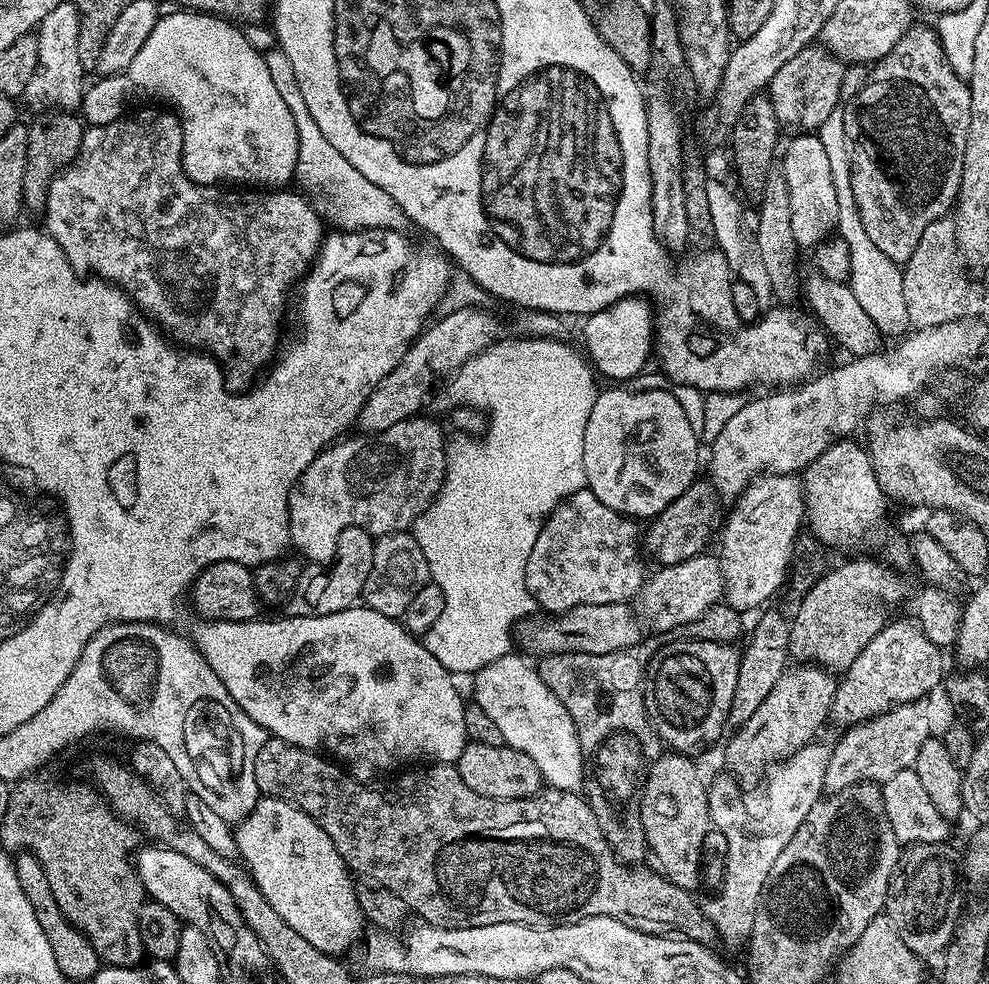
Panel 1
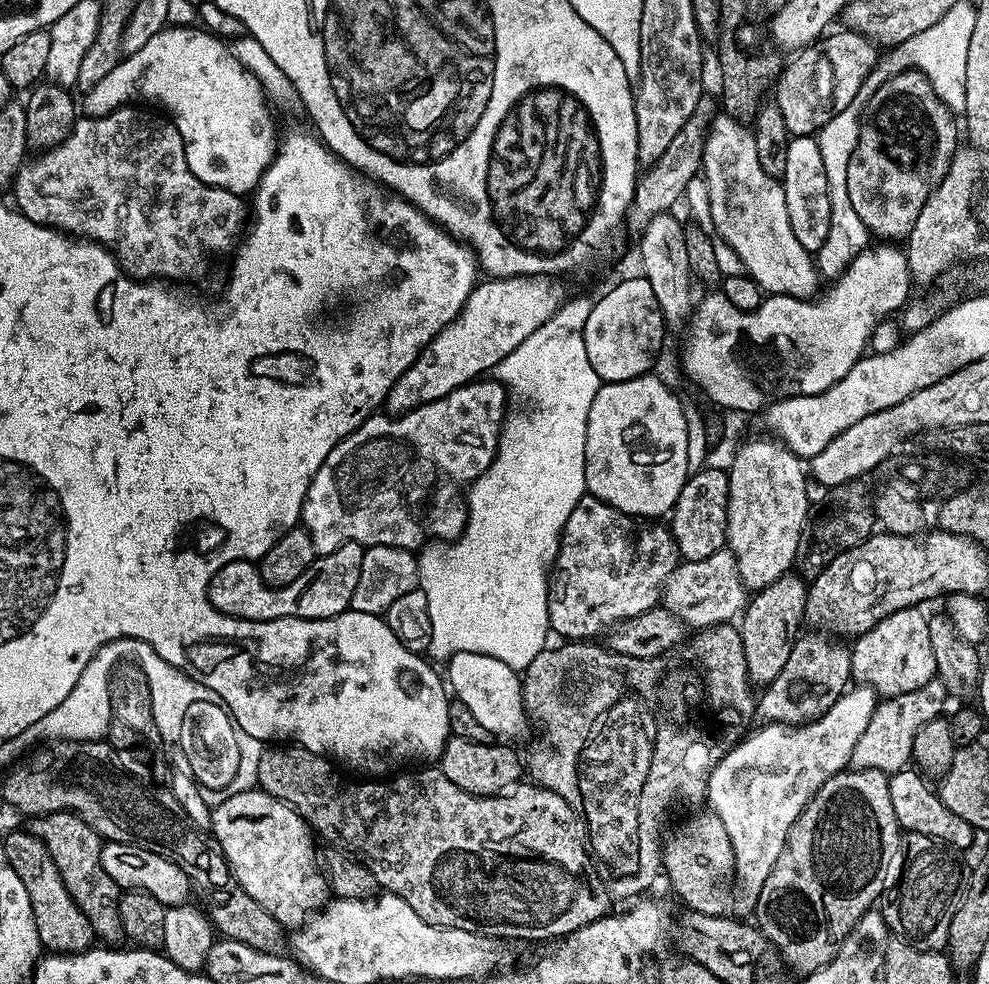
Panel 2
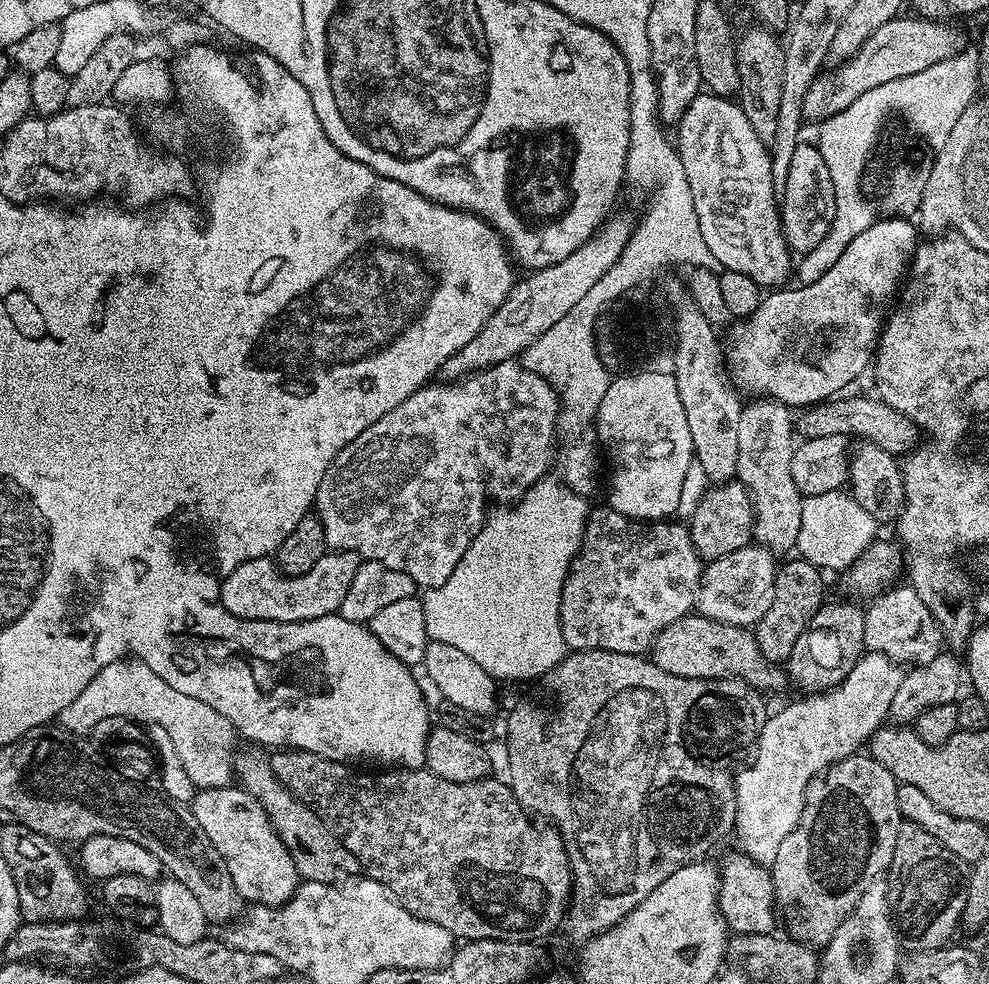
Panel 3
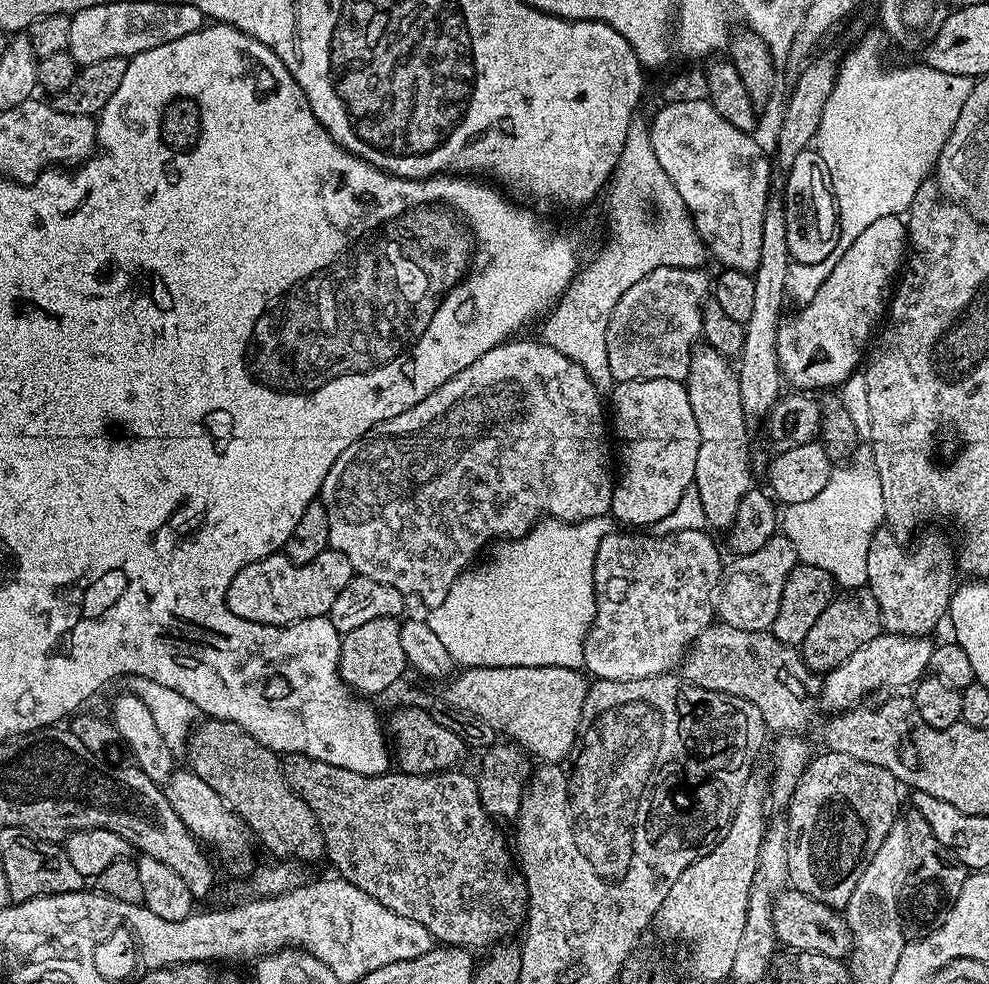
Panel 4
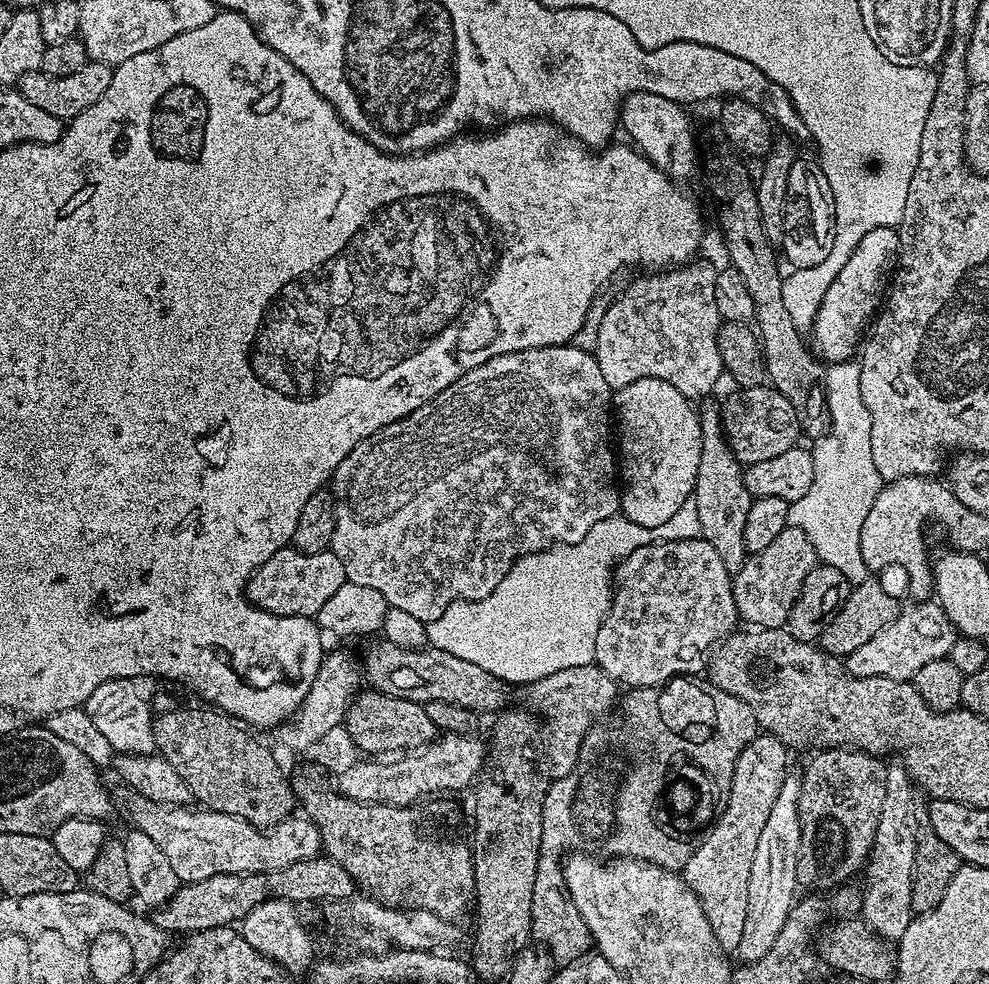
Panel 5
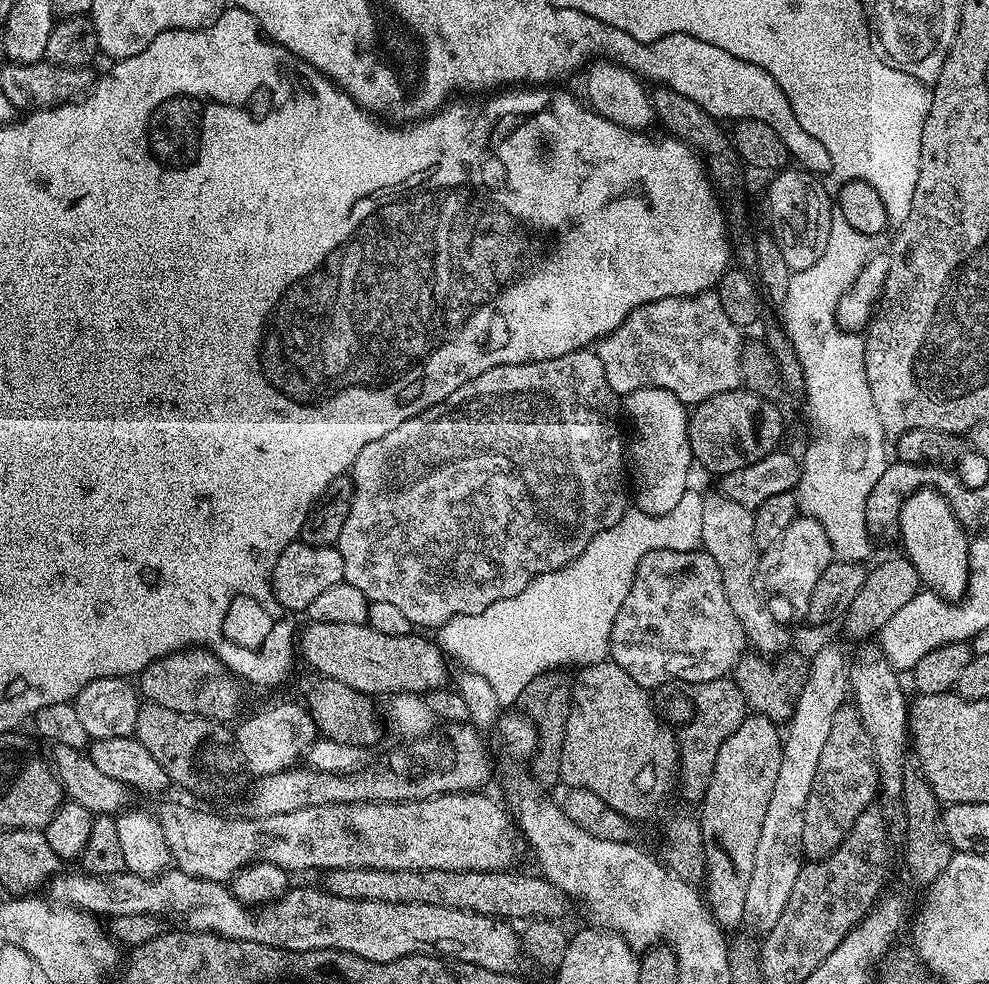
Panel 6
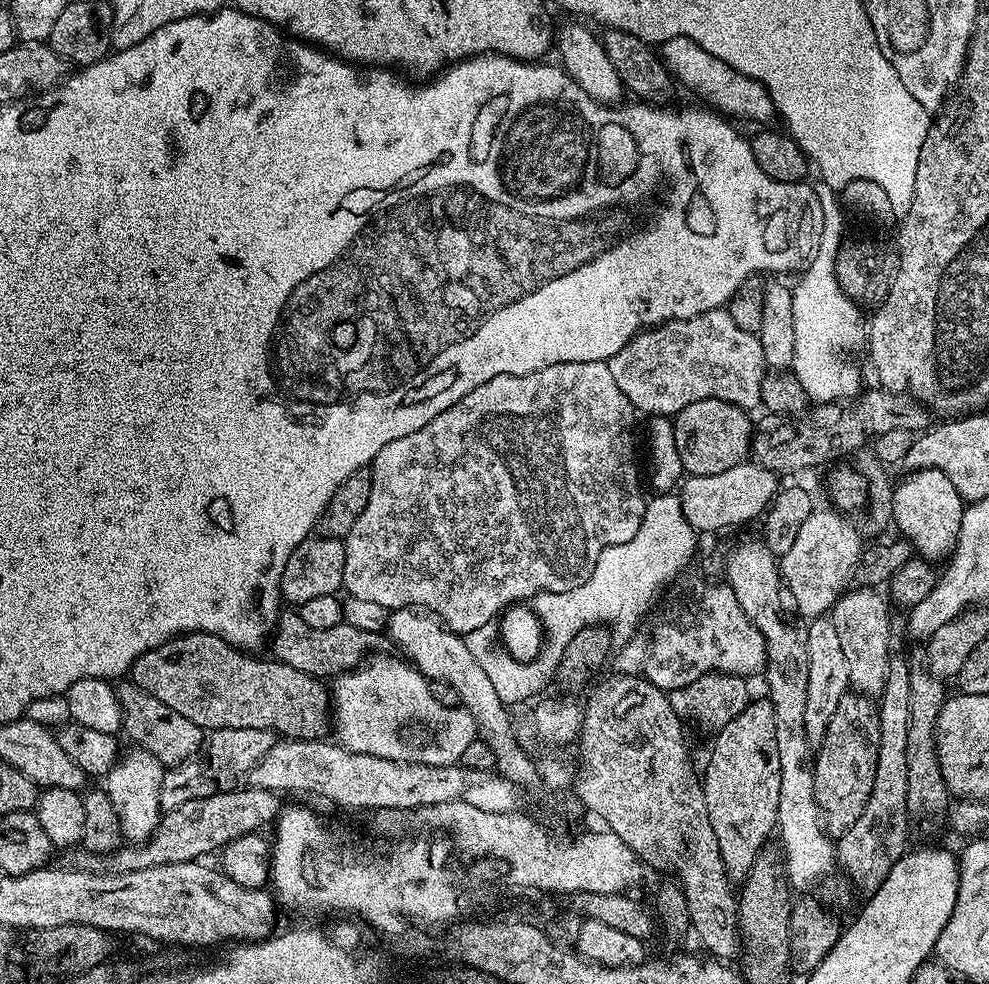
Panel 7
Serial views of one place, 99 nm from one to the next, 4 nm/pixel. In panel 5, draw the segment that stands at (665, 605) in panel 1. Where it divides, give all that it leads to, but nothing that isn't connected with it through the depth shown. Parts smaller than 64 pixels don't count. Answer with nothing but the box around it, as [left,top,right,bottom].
[732,526,817,628]

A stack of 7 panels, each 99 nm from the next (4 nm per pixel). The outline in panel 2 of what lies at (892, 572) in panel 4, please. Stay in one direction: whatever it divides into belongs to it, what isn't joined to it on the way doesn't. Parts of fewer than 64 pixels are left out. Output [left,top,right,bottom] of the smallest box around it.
[852,607,936,698]

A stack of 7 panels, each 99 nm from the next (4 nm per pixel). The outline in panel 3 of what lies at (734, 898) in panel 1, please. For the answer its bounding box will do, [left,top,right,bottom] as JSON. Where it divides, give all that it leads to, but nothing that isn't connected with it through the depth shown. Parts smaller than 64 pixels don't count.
[734,651,905,866]

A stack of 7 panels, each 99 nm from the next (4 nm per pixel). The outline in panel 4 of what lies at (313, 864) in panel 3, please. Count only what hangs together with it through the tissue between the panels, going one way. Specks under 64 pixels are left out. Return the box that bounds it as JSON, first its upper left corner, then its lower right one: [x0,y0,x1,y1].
[187,719,325,862]

